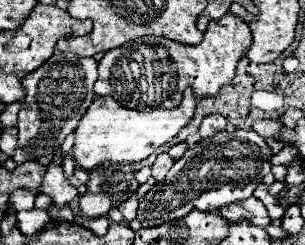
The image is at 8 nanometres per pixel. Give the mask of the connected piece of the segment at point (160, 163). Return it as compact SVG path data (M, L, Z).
M161 153L157 159L155 159L155 163L153 163L153 177L157 179L157 181L163 181L165 179L165 175L167 175L167 171L171 169L171 165L173 165L175 161L171 159L171 155L167 155L167 153Z

